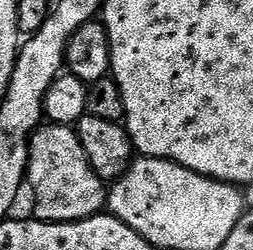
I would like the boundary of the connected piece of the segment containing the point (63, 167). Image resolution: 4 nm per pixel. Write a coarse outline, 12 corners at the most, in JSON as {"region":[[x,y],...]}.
{"region":[[44,124],[30,138],[35,219],[99,215],[105,183],[77,131]]}

